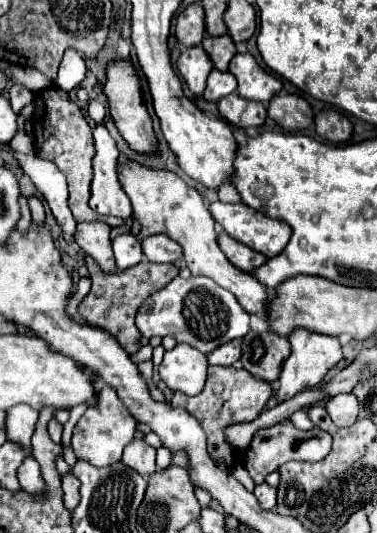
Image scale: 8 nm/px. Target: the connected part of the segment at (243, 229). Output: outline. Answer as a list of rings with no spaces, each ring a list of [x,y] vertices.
[[[215,201],[209,205],[209,211],[211,215],[215,217],[215,221],[219,221],[225,229],[225,233],[229,237],[233,237],[235,241],[263,253],[265,257],[275,257],[281,253],[281,249],[289,243],[289,237],[291,237],[291,227],[281,221],[281,219],[273,219],[273,217],[267,217],[265,213],[259,213],[251,207],[247,207],[245,203],[235,203],[235,205],[227,205],[227,203],[221,203],[221,201]]]

